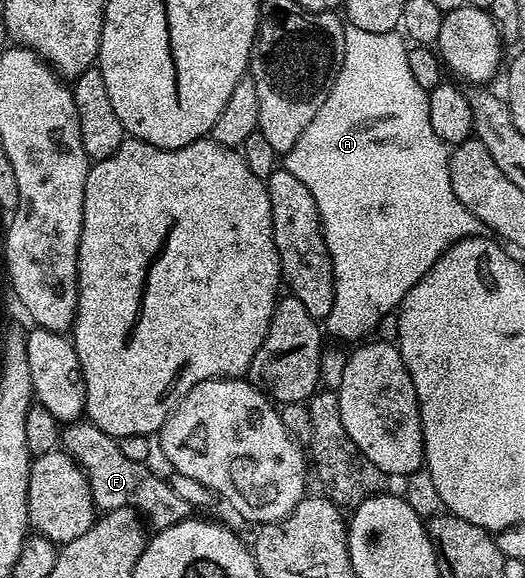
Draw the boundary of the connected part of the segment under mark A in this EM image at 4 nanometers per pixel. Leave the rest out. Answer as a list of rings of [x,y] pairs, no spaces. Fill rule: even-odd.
[[[350,24],[344,26],[344,58],[342,67],[336,76],[336,82],[332,84],[332,90],[328,93],[326,103],[318,107],[318,115],[310,119],[310,127],[298,135],[298,143],[290,147],[288,153],[283,154],[282,165],[290,171],[290,175],[295,175],[301,183],[306,183],[310,187],[310,195],[314,195],[314,203],[320,212],[320,228],[324,234],[324,242],[328,248],[328,254],[332,256],[332,270],[334,271],[334,307],[330,315],[323,318],[322,325],[336,337],[341,337],[344,341],[360,343],[369,336],[368,332],[387,315],[395,310],[404,296],[416,286],[434,267],[434,263],[446,250],[463,237],[475,237],[481,232],[480,220],[462,203],[458,203],[458,195],[454,195],[454,187],[450,187],[450,167],[448,166],[449,146],[444,144],[438,135],[434,135],[434,127],[430,127],[430,103],[425,89],[418,87],[414,80],[414,75],[410,75],[410,63],[408,62],[409,46],[405,38],[399,32],[375,33],[374,31],[362,31],[358,27]]]

